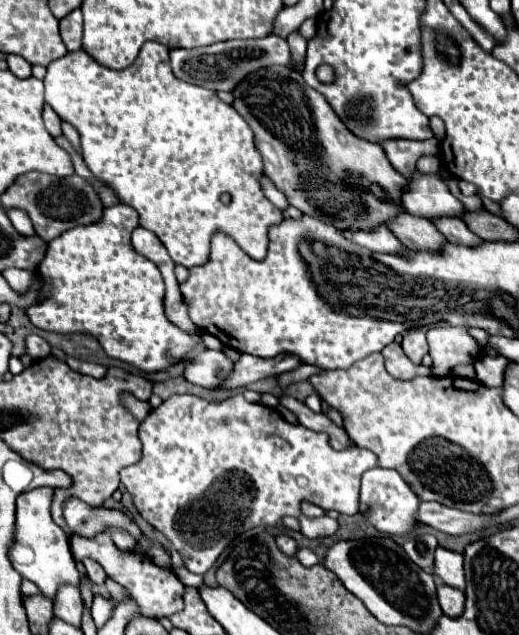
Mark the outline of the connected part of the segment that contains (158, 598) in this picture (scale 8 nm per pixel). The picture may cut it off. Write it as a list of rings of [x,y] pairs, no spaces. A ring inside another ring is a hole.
[[[102,532],[98,536],[94,536],[94,538],[72,536],[70,538],[70,550],[72,550],[72,556],[76,560],[92,558],[94,562],[98,562],[106,570],[108,578],[112,578],[114,582],[122,584],[130,592],[130,596],[136,600],[136,604],[138,604],[142,614],[152,616],[152,618],[156,618],[156,616],[172,616],[174,612],[178,612],[182,608],[182,594],[184,594],[186,586],[180,582],[180,578],[174,574],[174,570],[156,566],[146,554],[116,548],[116,544],[112,542],[110,532]]]

